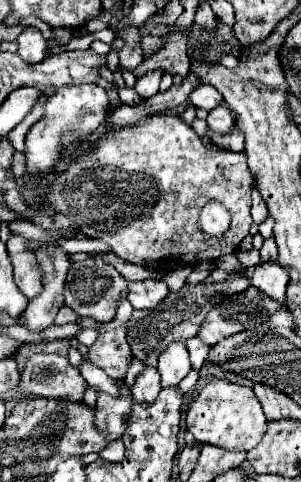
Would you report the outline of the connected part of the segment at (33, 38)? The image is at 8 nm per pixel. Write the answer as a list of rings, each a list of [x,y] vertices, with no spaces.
[[[27,27],[19,37],[17,37],[17,43],[19,43],[19,57],[25,61],[25,63],[39,63],[45,59],[45,51],[47,51],[47,41],[45,37],[41,35],[39,29],[35,27]]]

